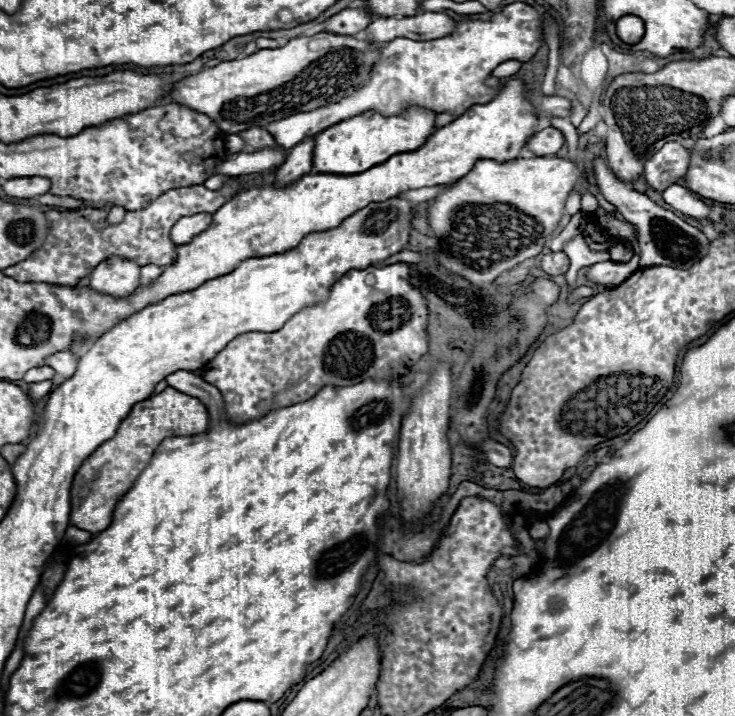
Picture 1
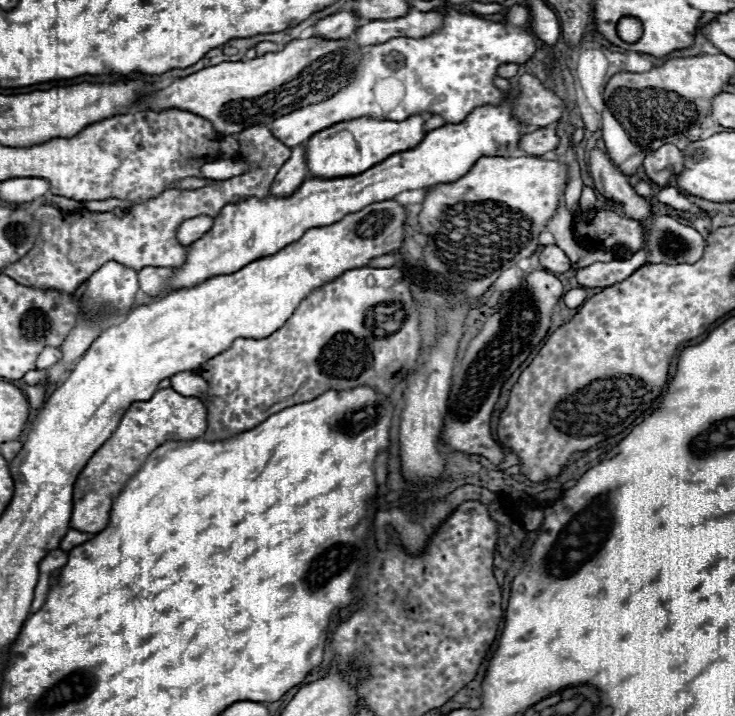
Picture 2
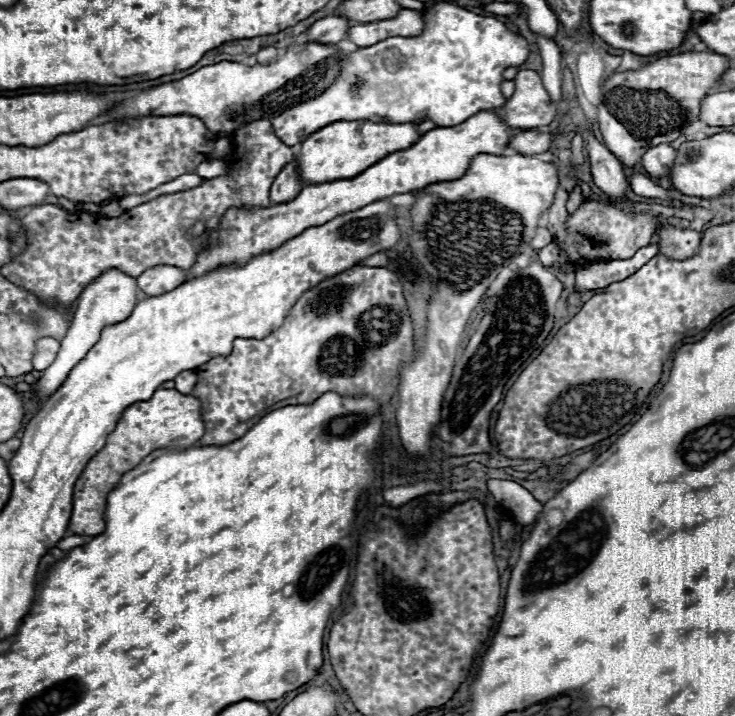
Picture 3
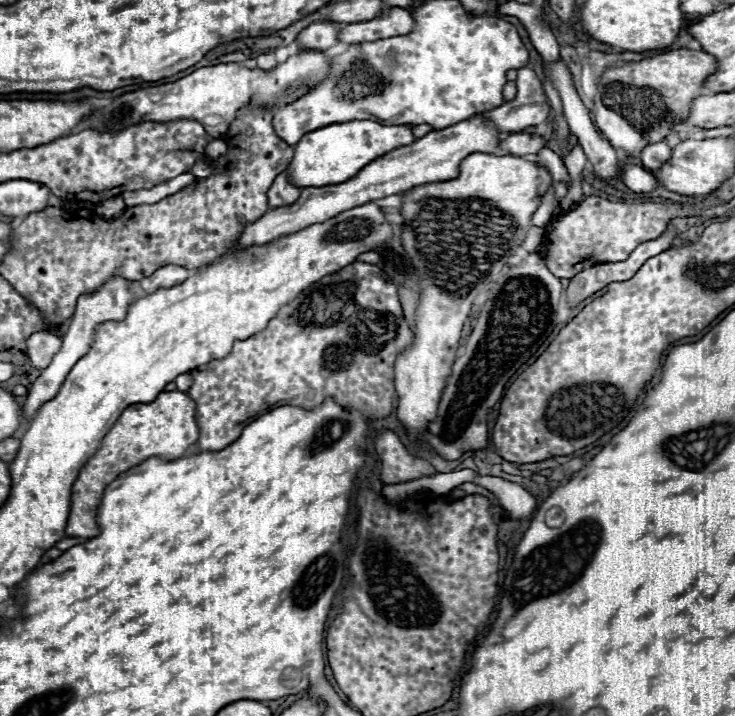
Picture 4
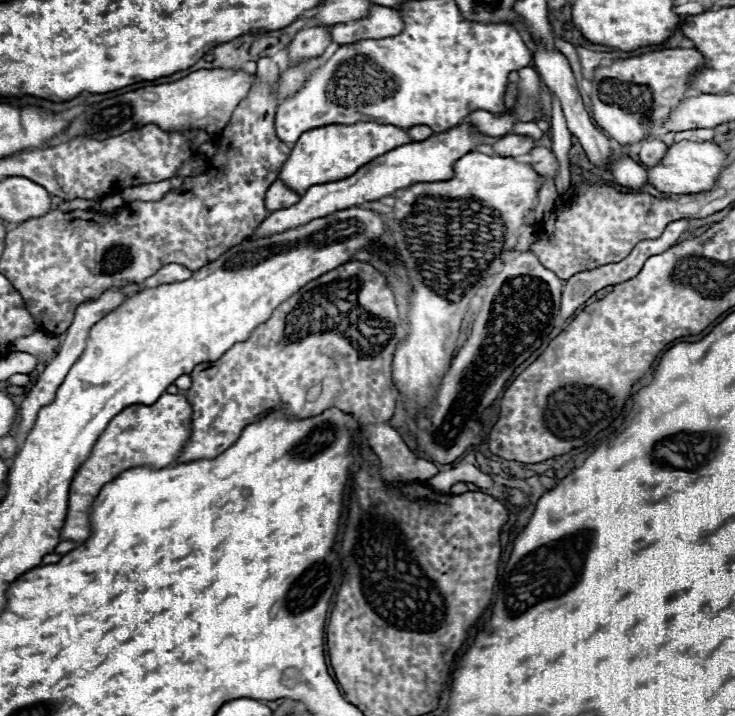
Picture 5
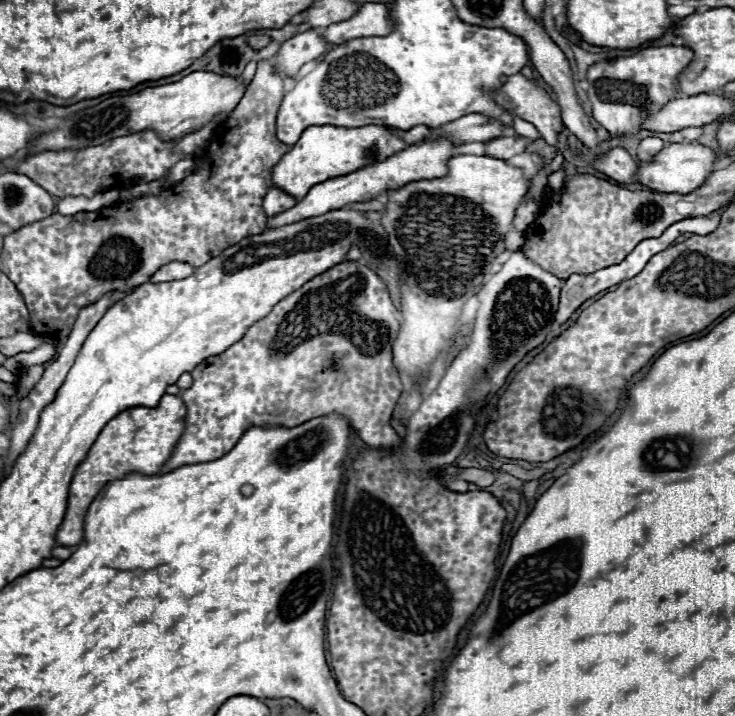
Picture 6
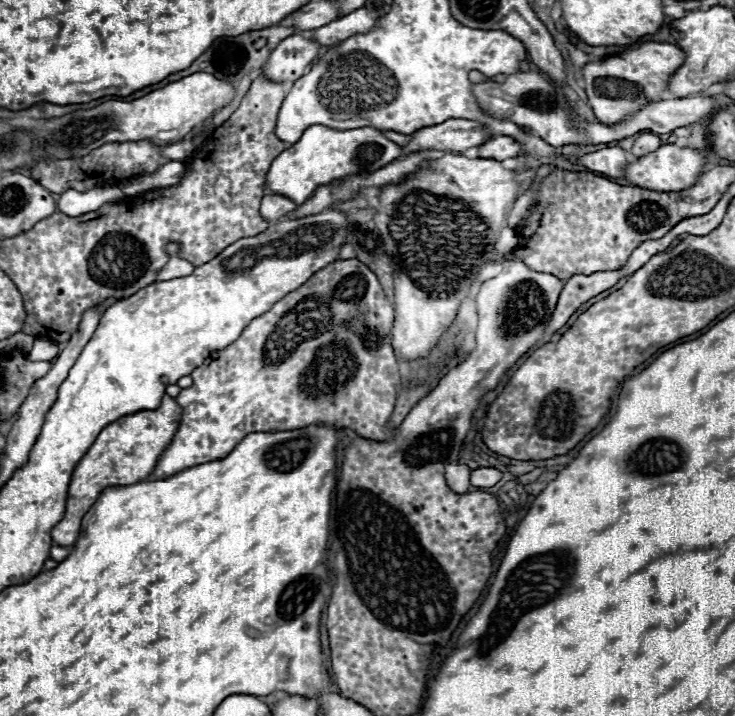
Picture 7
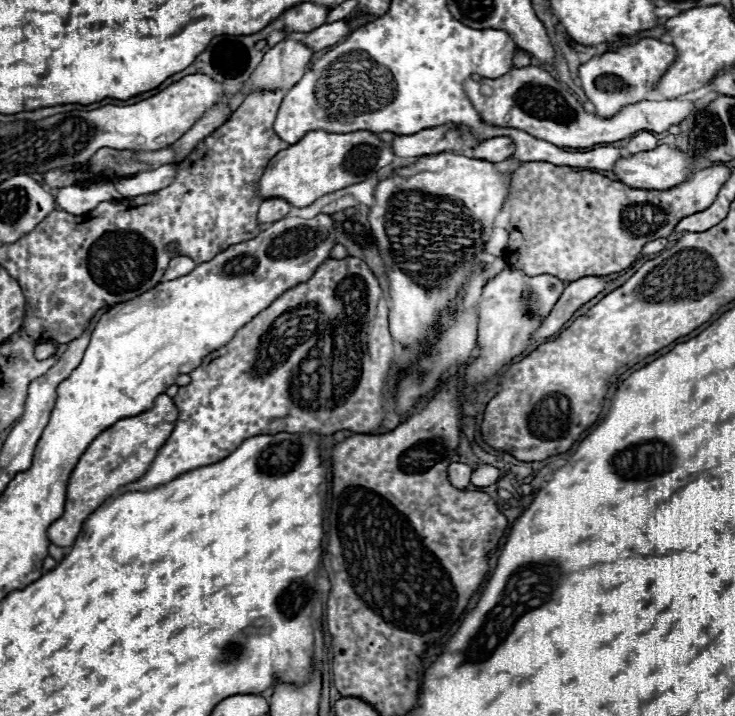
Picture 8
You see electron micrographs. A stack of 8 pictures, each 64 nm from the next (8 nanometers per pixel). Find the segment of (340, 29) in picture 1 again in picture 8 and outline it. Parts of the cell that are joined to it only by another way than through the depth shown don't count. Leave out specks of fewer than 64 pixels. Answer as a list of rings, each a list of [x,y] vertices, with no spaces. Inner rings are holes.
[[[284,40],[264,54],[258,68],[238,92],[246,98],[258,90],[290,90],[304,76],[310,58],[310,48],[294,40]]]

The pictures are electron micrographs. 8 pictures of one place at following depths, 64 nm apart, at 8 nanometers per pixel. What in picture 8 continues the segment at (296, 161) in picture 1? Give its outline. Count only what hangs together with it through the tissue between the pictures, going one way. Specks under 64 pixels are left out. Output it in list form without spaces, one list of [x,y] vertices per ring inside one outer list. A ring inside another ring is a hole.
[[[268,198],[260,204],[258,210],[258,222],[260,224],[272,224],[276,220],[286,218],[292,212],[292,206],[286,200],[278,200],[278,198]]]

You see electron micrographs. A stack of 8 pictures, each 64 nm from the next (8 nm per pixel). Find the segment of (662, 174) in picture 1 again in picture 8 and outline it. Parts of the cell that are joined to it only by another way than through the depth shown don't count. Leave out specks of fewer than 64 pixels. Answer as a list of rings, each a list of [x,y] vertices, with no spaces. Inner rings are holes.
[[[636,132],[628,138],[628,146],[626,150],[630,154],[638,154],[638,152],[646,152],[646,150],[652,150],[658,146],[658,140],[654,138],[652,132]]]

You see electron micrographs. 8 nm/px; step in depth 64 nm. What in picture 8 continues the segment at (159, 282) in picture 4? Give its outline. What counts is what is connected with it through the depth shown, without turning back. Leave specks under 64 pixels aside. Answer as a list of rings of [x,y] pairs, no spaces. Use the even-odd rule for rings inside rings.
[[[176,256],[170,260],[170,266],[166,268],[162,280],[174,280],[176,276],[186,276],[188,272],[192,272],[196,268],[196,262],[188,256]]]

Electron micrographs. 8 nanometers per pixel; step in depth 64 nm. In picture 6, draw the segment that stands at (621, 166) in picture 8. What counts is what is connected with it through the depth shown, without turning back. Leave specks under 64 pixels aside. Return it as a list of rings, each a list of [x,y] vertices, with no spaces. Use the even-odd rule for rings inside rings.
[[[666,144],[652,162],[640,162],[636,170],[636,180],[656,192],[692,192],[692,188],[700,188],[712,172],[716,154],[712,148],[700,144]]]

